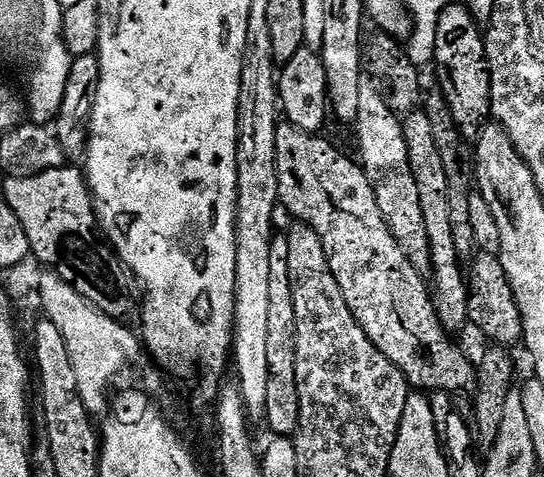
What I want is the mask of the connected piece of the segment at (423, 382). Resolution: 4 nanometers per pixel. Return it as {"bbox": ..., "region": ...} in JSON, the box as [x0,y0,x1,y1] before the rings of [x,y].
{"bbox":[276,121,478,397],"region":[[[286,121],[280,122],[276,139],[279,207],[287,210],[302,226],[311,227],[313,233],[321,237],[327,264],[341,289],[341,297],[345,297],[349,313],[353,313],[355,324],[390,363],[401,369],[412,388],[423,393],[446,393],[452,397],[474,396],[478,383],[476,364],[470,363],[463,356],[461,348],[451,344],[452,338],[435,311],[428,280],[426,283],[419,276],[422,275],[420,268],[413,266],[393,233],[389,233],[389,225],[385,225],[385,217],[381,217],[381,209],[377,206],[377,197],[373,197],[373,185],[369,185],[369,177],[352,156],[351,160],[345,152],[338,151],[323,137],[319,133],[297,129]]]}

